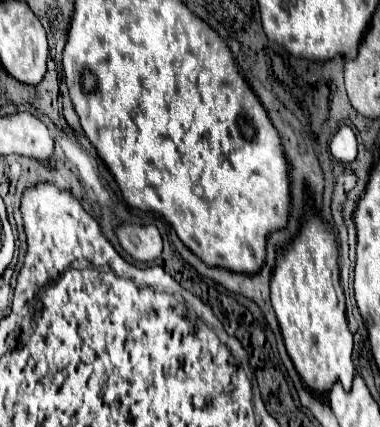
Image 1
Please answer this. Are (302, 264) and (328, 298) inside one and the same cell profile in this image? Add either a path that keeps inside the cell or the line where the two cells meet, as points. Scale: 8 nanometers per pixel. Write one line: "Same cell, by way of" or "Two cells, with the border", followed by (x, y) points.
Same cell, by way of (310, 268), (316, 285), (331, 292)

